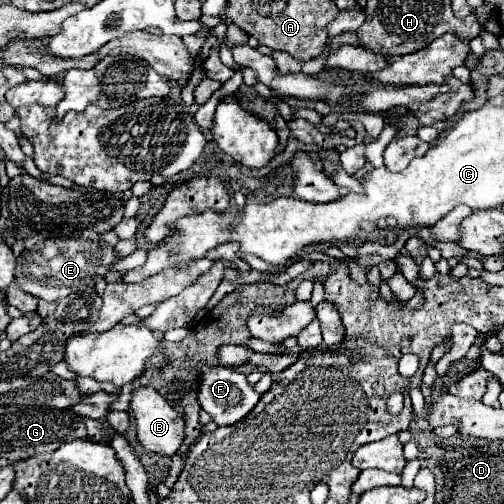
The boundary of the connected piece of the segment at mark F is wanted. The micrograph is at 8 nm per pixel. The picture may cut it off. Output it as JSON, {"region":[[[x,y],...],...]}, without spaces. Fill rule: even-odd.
{"region":[[[197,365],[199,371],[199,403],[201,407],[213,417],[213,421],[217,425],[233,425],[237,421],[241,421],[259,401],[259,393],[255,393],[255,389],[247,383],[245,375],[233,371],[233,369],[225,369],[225,367],[209,367],[209,365]]]}

